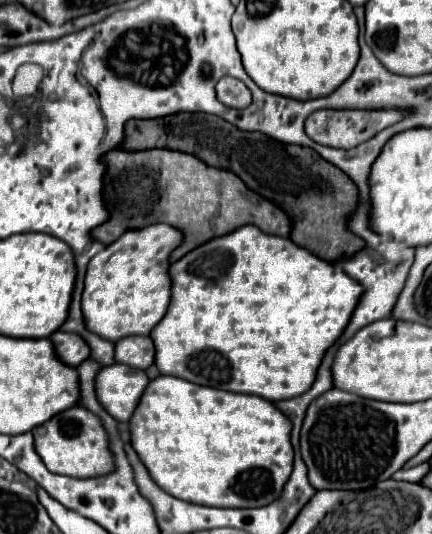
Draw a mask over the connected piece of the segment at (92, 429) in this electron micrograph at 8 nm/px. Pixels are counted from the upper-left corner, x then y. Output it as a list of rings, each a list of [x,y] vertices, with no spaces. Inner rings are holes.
[[[81,406],[67,408],[45,424],[33,428],[33,444],[47,470],[55,474],[67,474],[73,478],[93,478],[113,470],[113,456],[109,452],[107,434],[101,426],[101,420],[97,420],[95,414]]]

